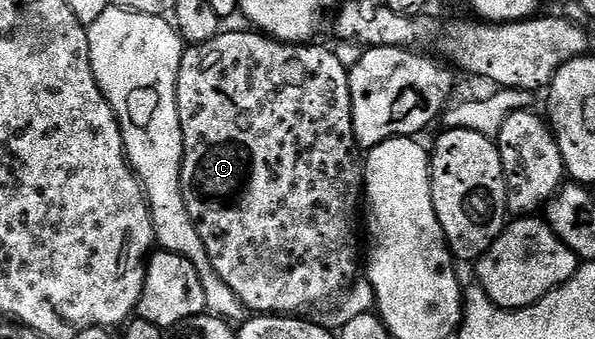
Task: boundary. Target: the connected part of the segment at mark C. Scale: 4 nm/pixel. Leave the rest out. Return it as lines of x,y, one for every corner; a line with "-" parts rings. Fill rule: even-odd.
222,31
207,43
189,45
181,60
177,80
177,110
185,148
181,160
183,201
187,203
191,219
197,222
199,239
203,239
205,249
209,252
211,267
219,279
223,279
223,283
227,283
227,287
239,295
246,310
257,315
297,315
305,311
301,309
344,294
359,273
357,208
360,210
363,205
365,171
363,153
353,130
349,70
339,63
339,59
335,59
332,48
324,49
321,43
286,45
284,41
275,41
260,31
248,32

